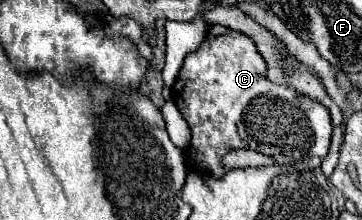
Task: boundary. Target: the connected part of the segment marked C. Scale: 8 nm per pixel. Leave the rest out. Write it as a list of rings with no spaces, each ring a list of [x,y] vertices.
[[[219,24],[209,26],[207,38],[201,44],[201,48],[185,56],[179,76],[171,86],[171,98],[191,128],[193,138],[187,152],[195,170],[207,172],[211,176],[223,176],[225,168],[221,166],[221,158],[231,148],[263,150],[263,154],[269,154],[269,156],[285,154],[297,160],[309,158],[309,156],[319,156],[319,158],[327,156],[329,142],[331,142],[329,110],[317,100],[311,100],[309,96],[299,94],[295,88],[287,84],[271,82],[265,74],[267,74],[267,64],[259,54],[255,42],[241,32],[235,32]]]

